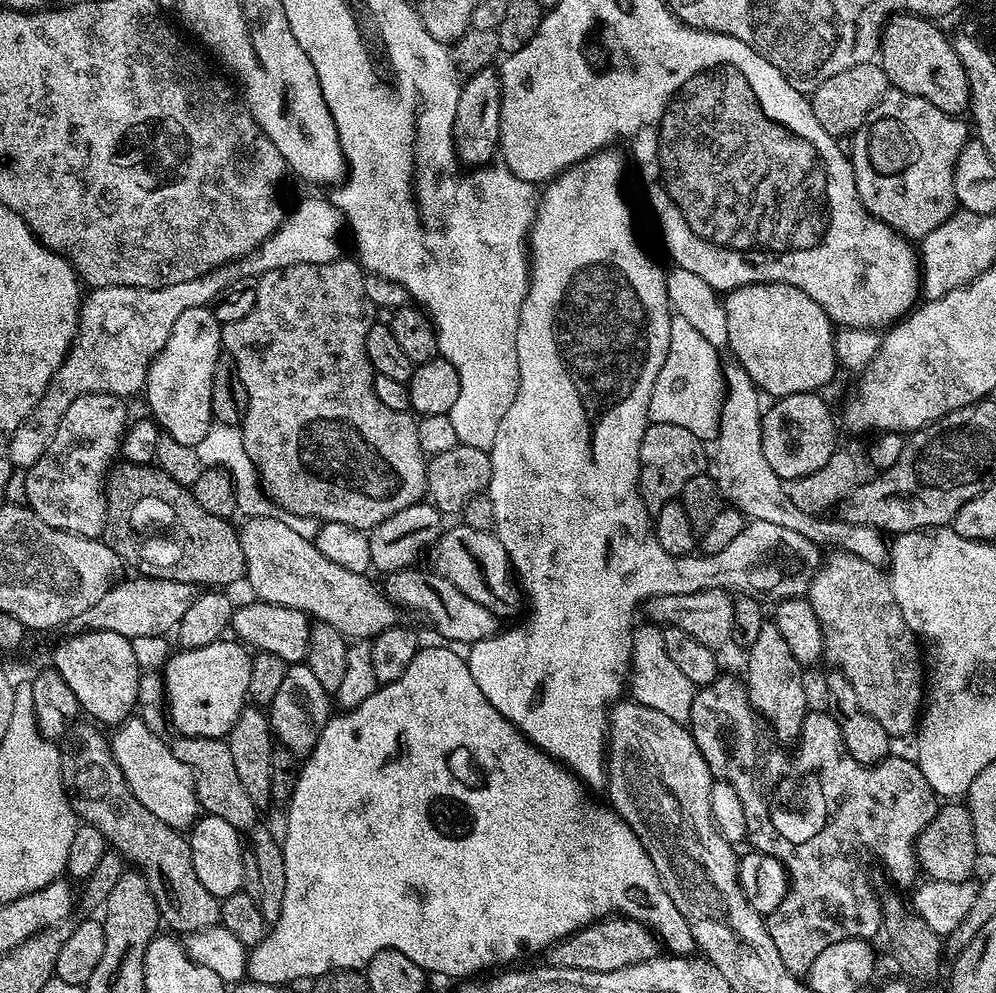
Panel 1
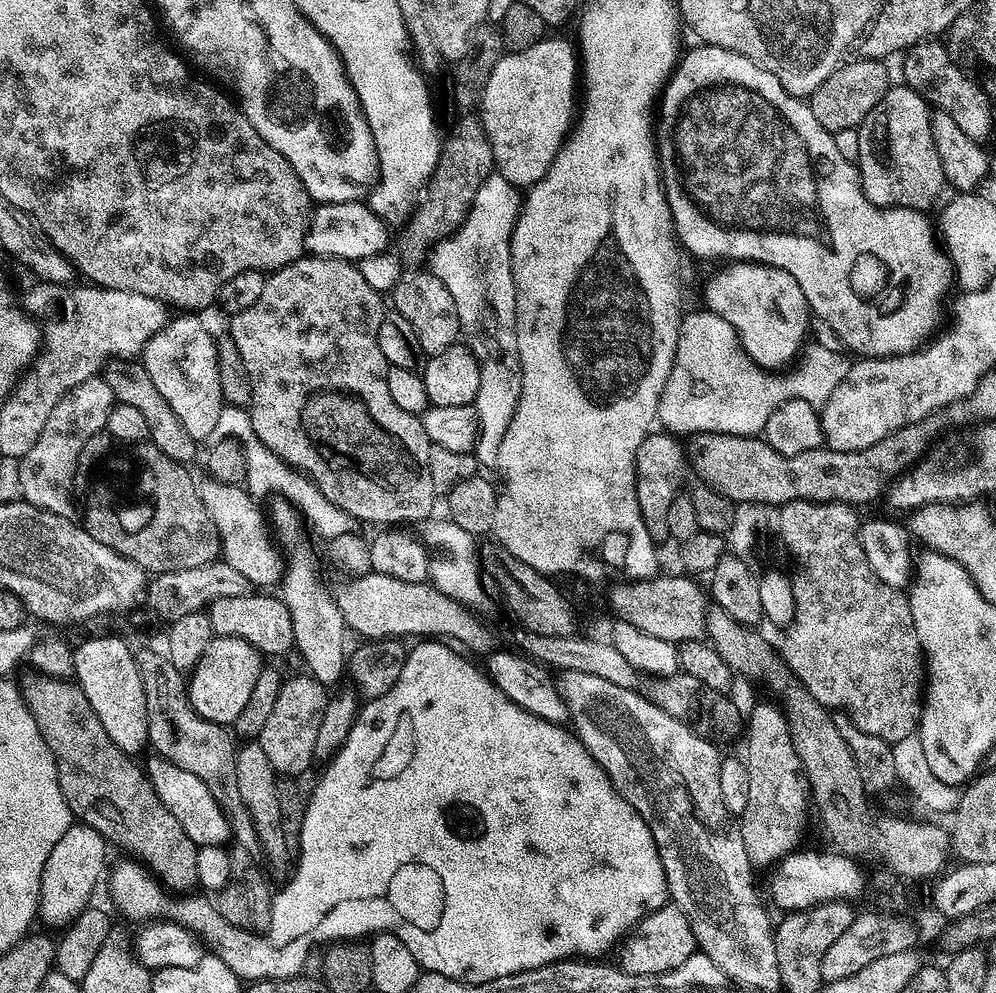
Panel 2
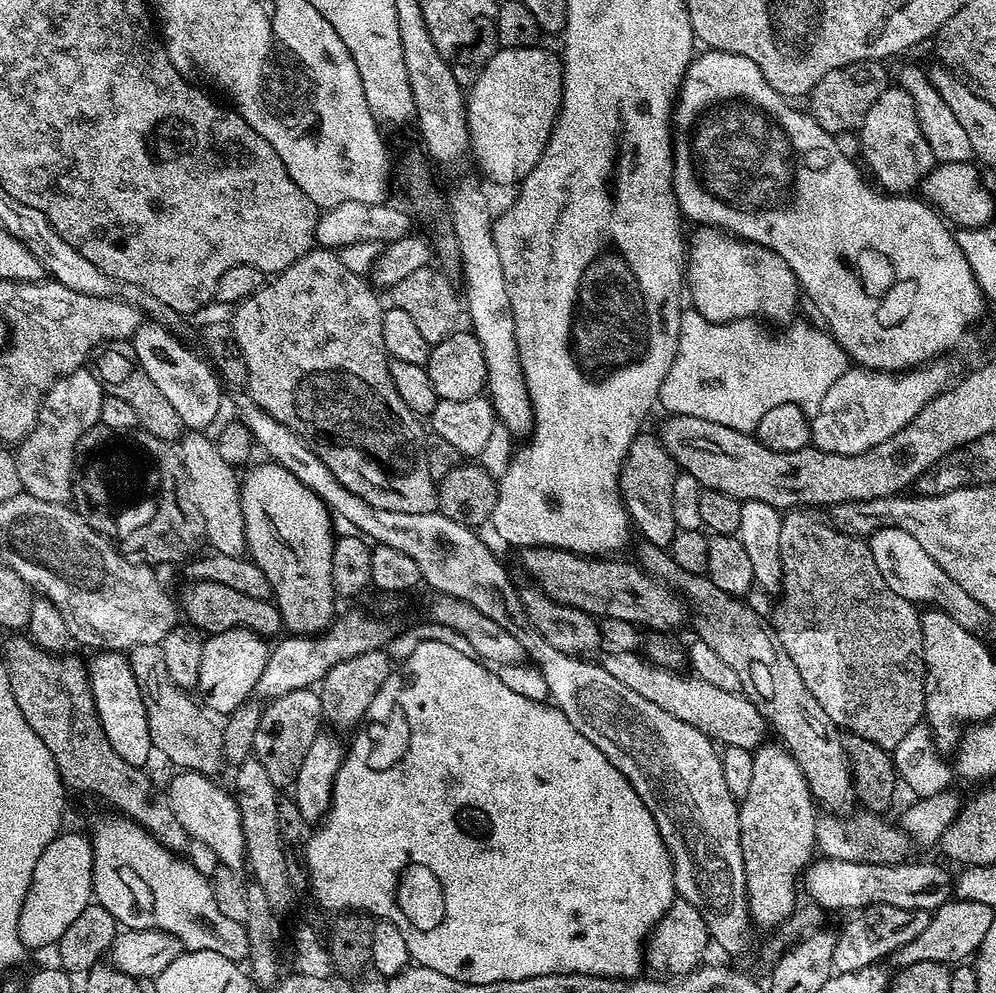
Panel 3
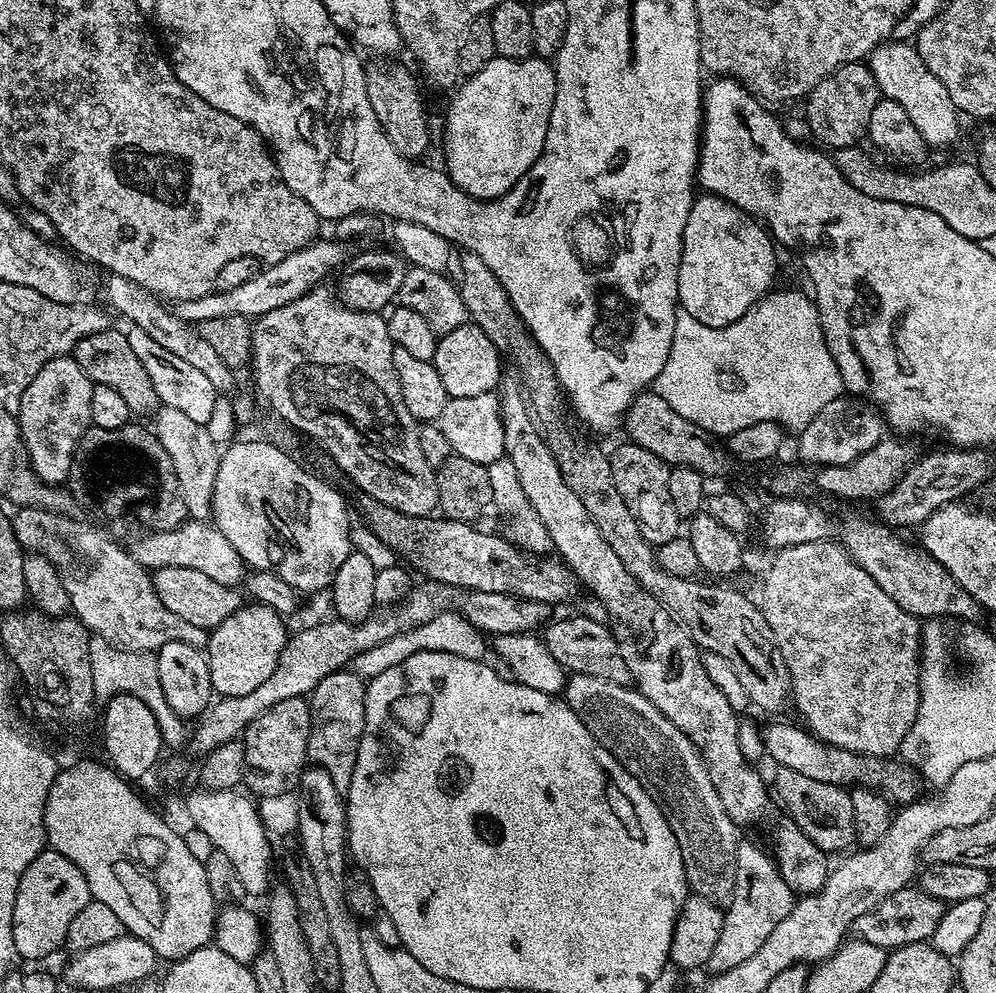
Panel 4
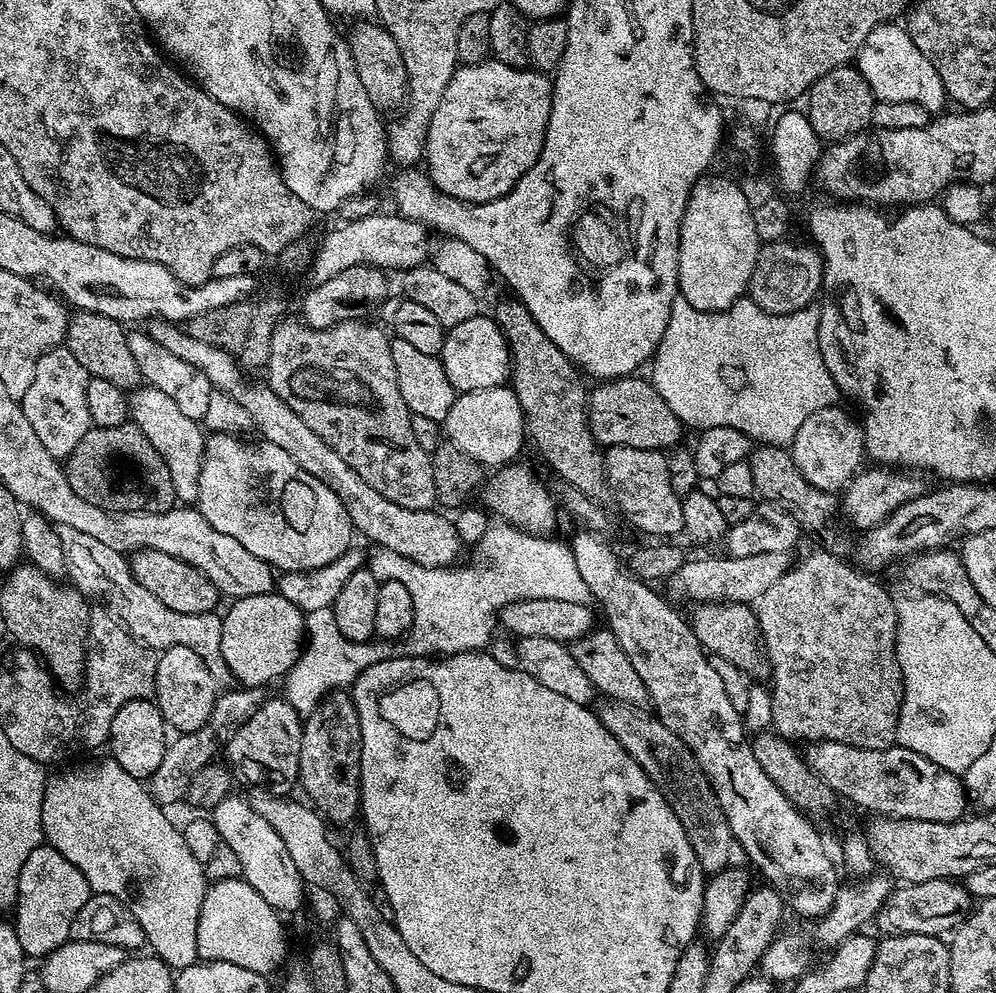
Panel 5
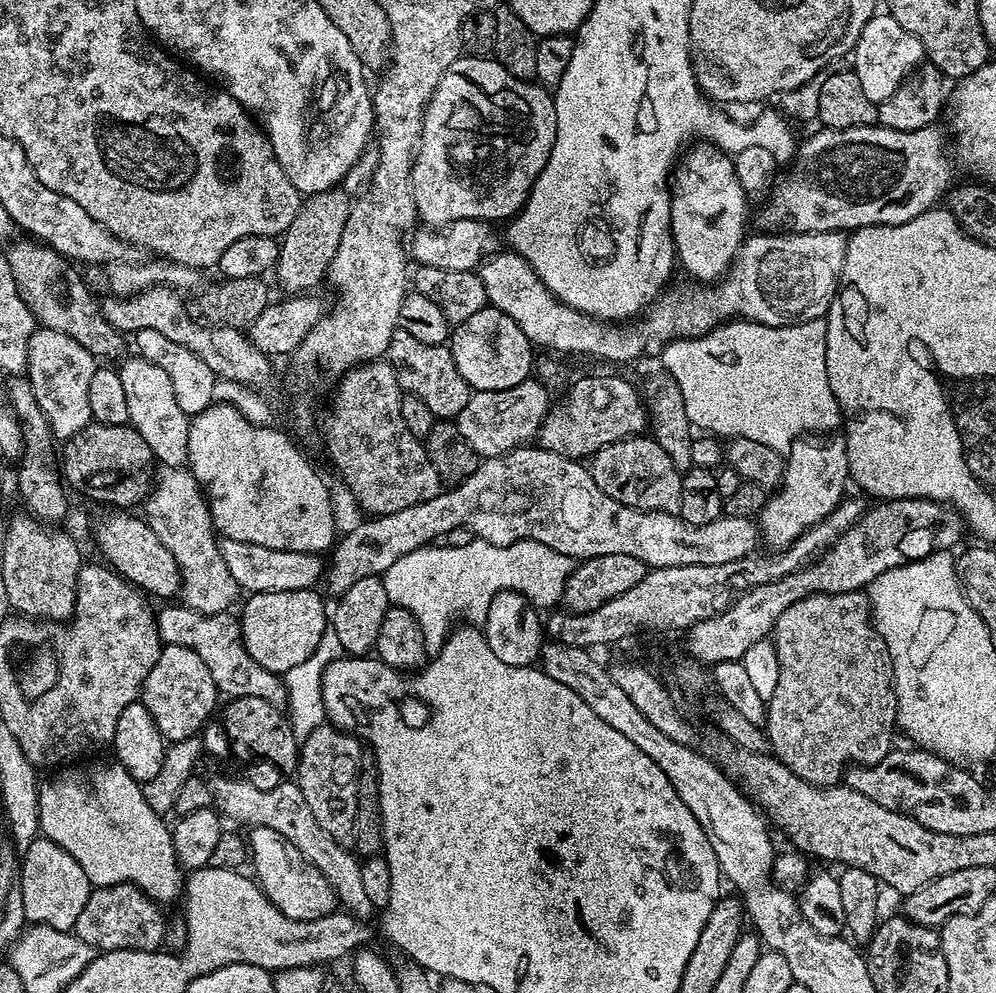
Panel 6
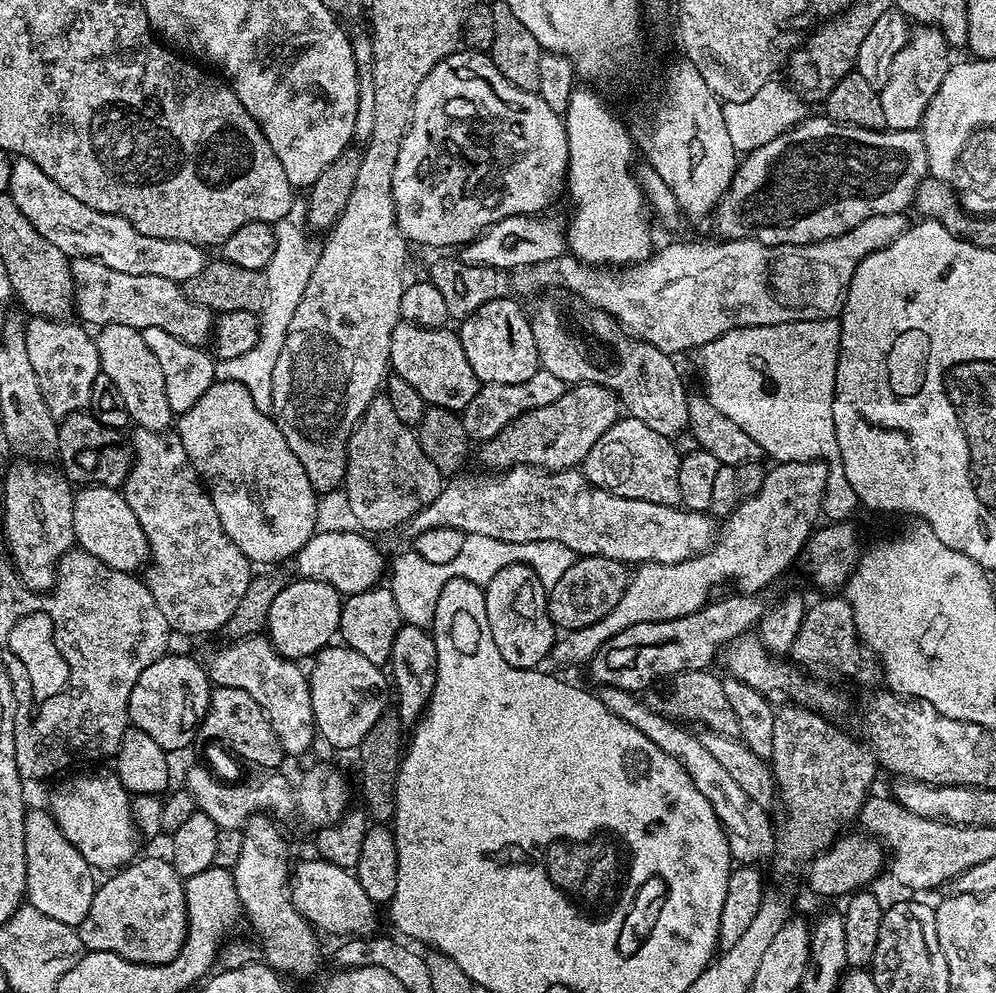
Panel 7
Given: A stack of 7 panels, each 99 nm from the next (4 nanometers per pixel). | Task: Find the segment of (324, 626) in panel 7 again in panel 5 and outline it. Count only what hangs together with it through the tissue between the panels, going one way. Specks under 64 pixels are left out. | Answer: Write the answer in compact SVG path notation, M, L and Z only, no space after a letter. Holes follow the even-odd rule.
M273 590L266 594L254 594L242 596L231 601L228 613L222 616L222 658L226 666L232 671L233 677L241 685L249 688L268 686L271 680L279 681L288 675L288 671L294 666L294 662L300 657L302 645L306 640L304 630L305 613L286 598L282 598L279 591Z

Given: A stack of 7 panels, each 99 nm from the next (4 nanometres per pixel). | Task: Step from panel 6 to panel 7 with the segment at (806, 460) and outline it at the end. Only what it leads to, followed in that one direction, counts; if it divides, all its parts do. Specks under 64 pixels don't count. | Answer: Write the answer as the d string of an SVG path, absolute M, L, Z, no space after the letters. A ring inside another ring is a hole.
M823 460L779 462L768 468L766 482L758 494L741 499L732 515L723 521L712 545L701 554L677 564L650 562L631 573L618 604L604 618L584 629L565 631L552 647L551 659L560 664L587 665L614 634L638 622L658 622L694 614L709 603L715 588L736 580L741 593L760 594L792 563L797 563L808 537L822 516L824 493L829 491L829 465ZM816 519L818 521L816 521ZM709 595L709 596L708 596Z

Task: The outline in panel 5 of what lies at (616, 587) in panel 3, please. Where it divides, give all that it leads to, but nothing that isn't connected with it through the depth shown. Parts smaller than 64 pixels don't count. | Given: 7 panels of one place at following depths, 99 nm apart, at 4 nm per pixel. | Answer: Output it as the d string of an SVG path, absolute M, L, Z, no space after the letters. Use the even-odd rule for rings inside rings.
M152 318L147 321L146 331L158 346L166 346L170 354L182 358L182 362L190 362L198 370L206 374L212 383L213 389L219 389L232 397L233 402L241 409L248 411L250 419L256 423L256 428L261 432L263 439L274 446L282 446L306 474L314 474L318 482L322 482L334 494L338 494L338 502L346 506L346 514L350 518L353 529L360 532L368 540L373 540L380 548L389 548L394 554L402 558L410 558L427 568L446 568L457 563L460 556L462 543L455 529L453 521L443 516L440 510L410 510L406 506L398 506L398 502L390 502L390 498L382 498L370 482L366 482L346 462L342 462L342 454L331 448L267 383L254 384L244 380L246 372L241 367L239 359L233 353L222 350L218 346L210 346L210 342L198 342L179 323L170 320Z

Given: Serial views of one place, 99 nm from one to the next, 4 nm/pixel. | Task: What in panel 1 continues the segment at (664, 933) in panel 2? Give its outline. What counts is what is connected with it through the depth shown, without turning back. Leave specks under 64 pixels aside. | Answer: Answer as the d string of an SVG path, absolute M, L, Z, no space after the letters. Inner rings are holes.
M604 918L593 922L579 932L573 932L565 940L559 940L549 948L543 949L543 963L550 968L577 968L609 972L625 968L631 964L641 964L661 955L661 941L647 924L627 918Z

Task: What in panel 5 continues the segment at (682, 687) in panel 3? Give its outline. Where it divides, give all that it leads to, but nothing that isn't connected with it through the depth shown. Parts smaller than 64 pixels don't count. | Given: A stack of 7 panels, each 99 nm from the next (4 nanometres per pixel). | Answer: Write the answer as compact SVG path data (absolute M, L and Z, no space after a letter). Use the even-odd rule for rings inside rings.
M818 740L803 749L804 761L834 790L841 801L849 800L877 817L894 820L954 822L965 819L970 808L964 781L957 773L942 770L930 758L914 754L914 750L893 746L882 750L866 750L846 742Z

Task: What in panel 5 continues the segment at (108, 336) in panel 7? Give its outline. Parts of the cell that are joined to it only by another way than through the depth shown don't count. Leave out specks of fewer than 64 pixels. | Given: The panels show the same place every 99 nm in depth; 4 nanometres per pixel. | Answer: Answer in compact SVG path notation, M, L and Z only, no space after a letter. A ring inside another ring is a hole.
M141 386L131 393L128 410L131 423L137 424L142 434L150 438L150 446L162 454L166 470L170 470L173 497L181 505L195 505L204 461L205 429L197 421L186 418L186 414L182 414L181 408L174 403L174 398L151 386Z

